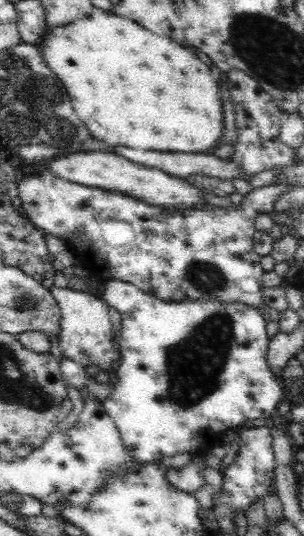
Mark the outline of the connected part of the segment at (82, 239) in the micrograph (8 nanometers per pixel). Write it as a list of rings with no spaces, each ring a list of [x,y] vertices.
[[[46,170],[25,175],[16,184],[21,209],[44,234],[54,235],[68,245],[80,266],[79,272],[88,278],[103,284],[110,279],[124,281],[163,301],[182,303],[213,298],[218,303],[242,303],[263,310],[265,303],[261,280],[265,271],[260,266],[262,257],[253,247],[256,232],[254,220],[262,212],[270,214],[274,211],[272,204],[284,192],[285,186],[270,185],[252,190],[243,195],[236,206],[198,204],[175,210],[151,206],[145,200],[126,196],[123,192],[101,193],[93,187],[63,180]]]

